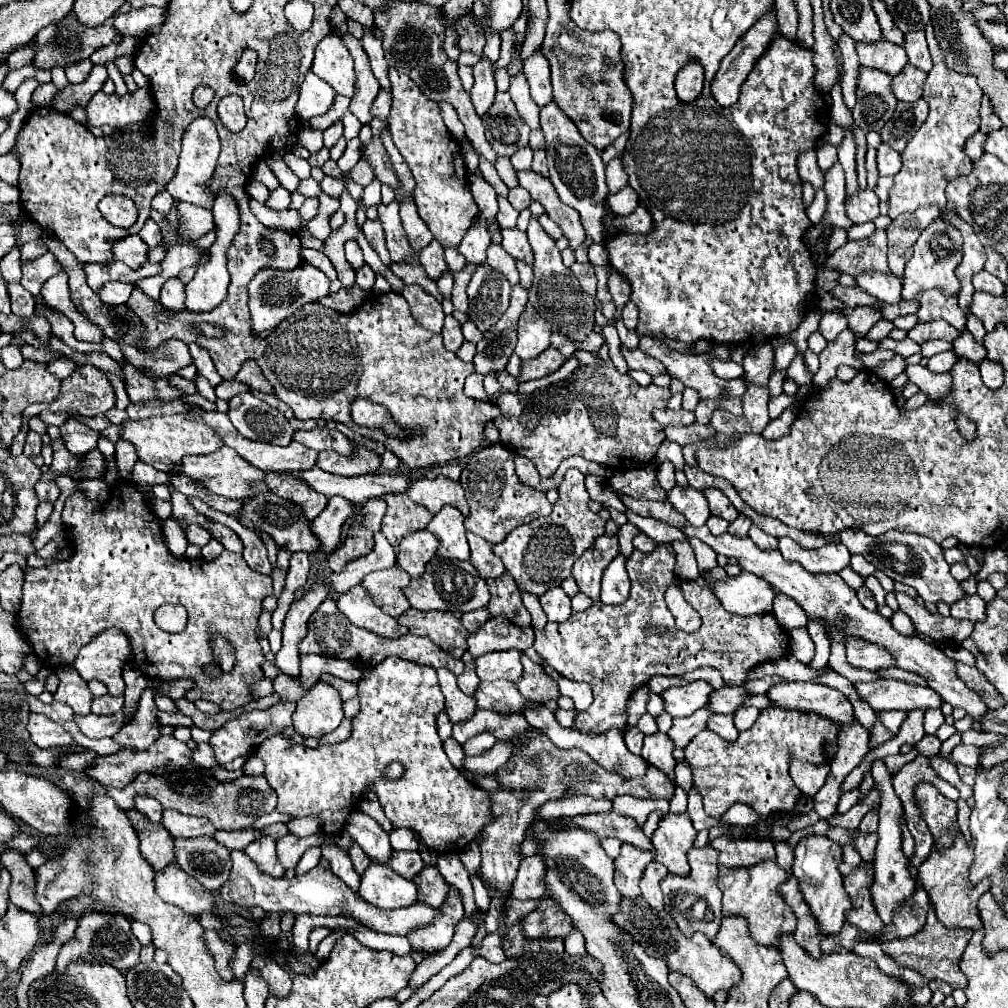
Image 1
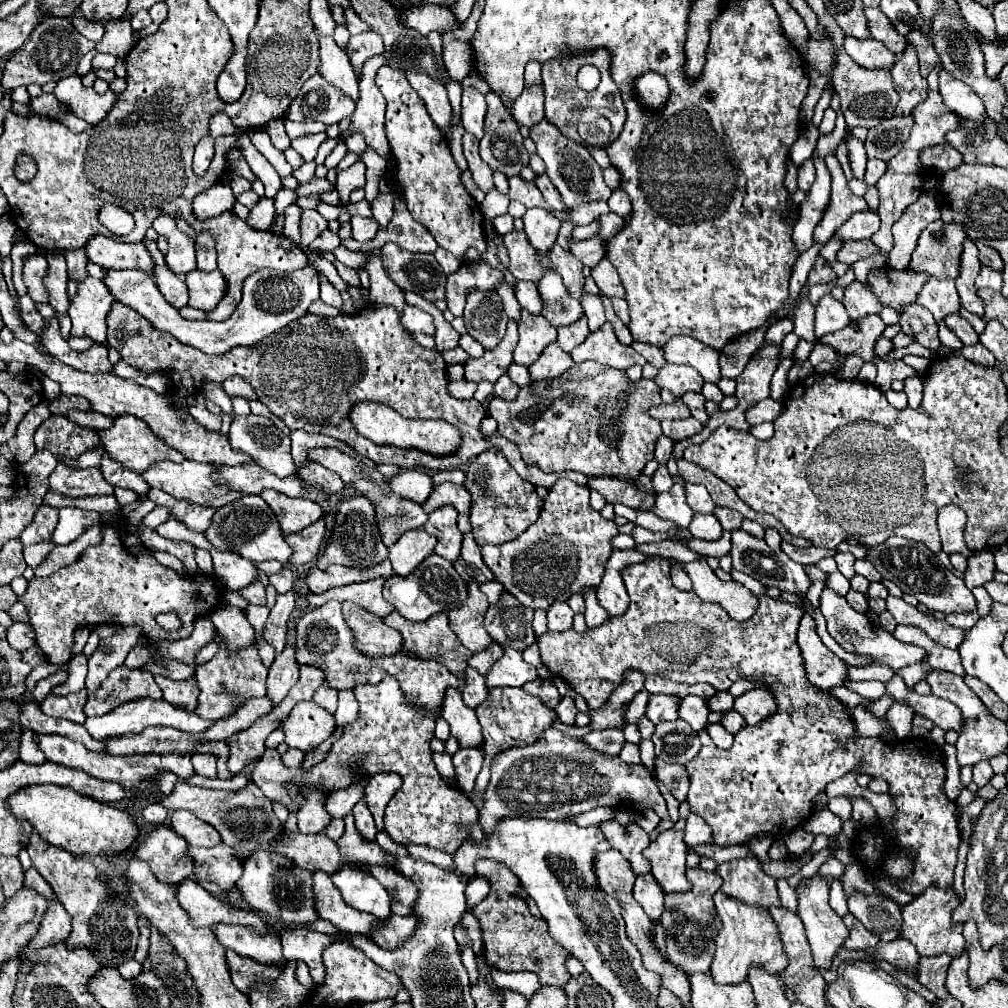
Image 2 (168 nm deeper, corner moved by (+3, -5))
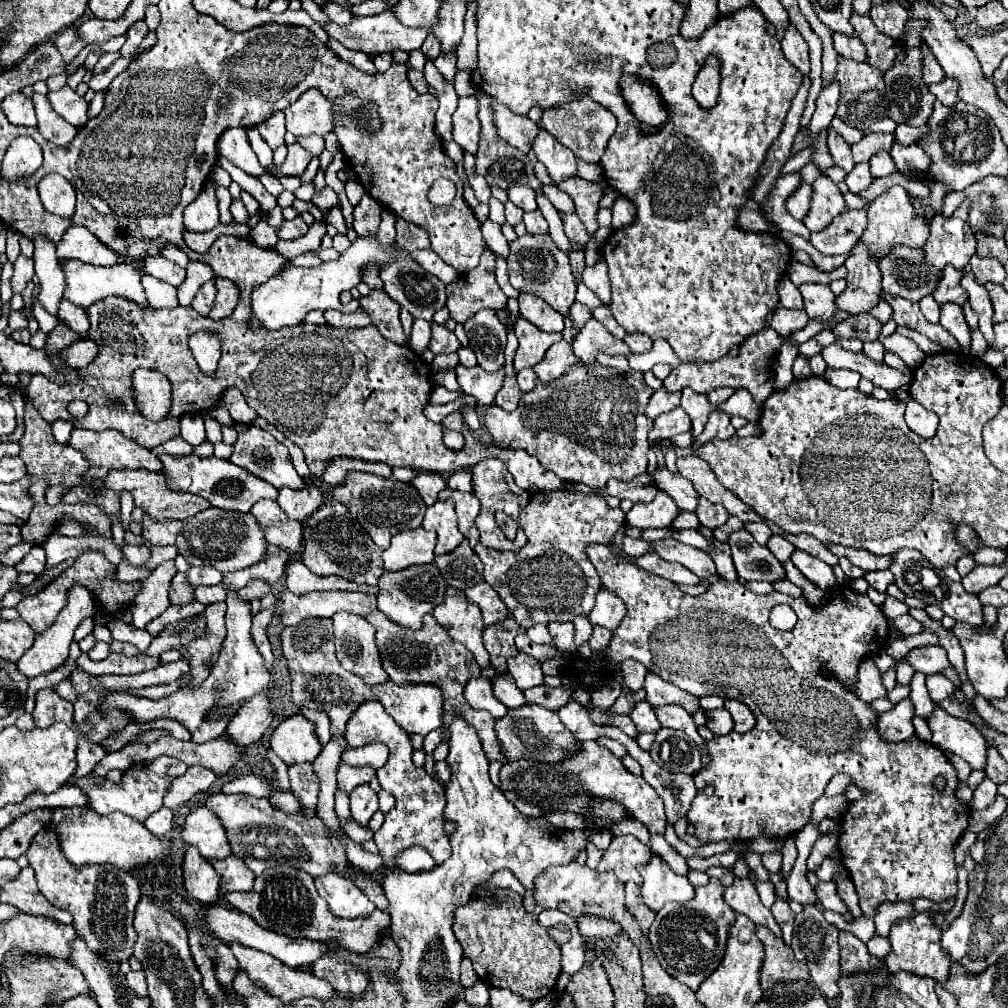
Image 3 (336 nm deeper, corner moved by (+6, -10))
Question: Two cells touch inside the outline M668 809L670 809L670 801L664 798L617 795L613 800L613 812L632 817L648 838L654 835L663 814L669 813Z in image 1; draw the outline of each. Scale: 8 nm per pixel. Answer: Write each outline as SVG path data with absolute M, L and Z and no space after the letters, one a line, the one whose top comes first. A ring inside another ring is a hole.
M617 795L613 800L613 812L625 817L632 817L638 825L644 825L646 818L652 811L667 814L670 809L669 799L644 798L633 795Z
M652 811L646 818L644 825L641 825L642 831L646 837L651 838L654 835L654 831L658 828L658 822L662 819L663 814L661 812Z

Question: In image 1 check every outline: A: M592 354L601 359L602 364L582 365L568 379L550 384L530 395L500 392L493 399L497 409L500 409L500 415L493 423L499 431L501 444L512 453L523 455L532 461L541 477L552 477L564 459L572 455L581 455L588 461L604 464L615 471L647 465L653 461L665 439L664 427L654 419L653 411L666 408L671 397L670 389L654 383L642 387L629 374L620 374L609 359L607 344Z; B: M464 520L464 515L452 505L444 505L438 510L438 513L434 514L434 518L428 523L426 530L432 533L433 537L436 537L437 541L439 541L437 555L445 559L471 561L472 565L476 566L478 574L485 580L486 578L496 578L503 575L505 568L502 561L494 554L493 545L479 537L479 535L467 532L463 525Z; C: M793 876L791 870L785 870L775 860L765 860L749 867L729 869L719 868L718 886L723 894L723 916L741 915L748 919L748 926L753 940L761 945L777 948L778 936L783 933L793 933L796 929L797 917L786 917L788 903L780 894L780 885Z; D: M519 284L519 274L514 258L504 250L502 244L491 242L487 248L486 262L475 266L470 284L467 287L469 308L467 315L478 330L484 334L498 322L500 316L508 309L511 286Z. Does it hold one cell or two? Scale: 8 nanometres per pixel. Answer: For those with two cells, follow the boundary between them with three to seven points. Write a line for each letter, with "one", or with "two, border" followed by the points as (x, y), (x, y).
A: one
B: two, border (467, 532), (465, 537), (470, 552), (469, 560)
C: one
D: two, border (486, 262), (490, 267), (498, 270), (509, 282), (510, 286)

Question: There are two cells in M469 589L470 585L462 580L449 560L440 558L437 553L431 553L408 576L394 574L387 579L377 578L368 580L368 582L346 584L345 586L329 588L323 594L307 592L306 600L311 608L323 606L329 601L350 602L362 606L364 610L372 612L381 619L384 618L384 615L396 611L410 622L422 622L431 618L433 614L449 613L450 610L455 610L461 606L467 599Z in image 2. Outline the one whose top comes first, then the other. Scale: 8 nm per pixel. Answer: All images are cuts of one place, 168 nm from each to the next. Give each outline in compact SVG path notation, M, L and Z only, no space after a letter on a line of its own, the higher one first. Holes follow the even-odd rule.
M431 553L408 576L394 574L387 578L382 596L403 618L407 618L410 622L422 622L431 618L433 614L449 613L450 610L461 606L467 599L469 589L470 585L462 580L449 560L440 558L437 553Z
M377 578L368 580L368 582L346 584L345 586L329 588L323 594L307 592L306 600L311 608L323 606L329 601L350 602L362 606L364 610L372 612L382 619L384 615L394 612L393 605L389 604L382 596L385 581L384 578Z

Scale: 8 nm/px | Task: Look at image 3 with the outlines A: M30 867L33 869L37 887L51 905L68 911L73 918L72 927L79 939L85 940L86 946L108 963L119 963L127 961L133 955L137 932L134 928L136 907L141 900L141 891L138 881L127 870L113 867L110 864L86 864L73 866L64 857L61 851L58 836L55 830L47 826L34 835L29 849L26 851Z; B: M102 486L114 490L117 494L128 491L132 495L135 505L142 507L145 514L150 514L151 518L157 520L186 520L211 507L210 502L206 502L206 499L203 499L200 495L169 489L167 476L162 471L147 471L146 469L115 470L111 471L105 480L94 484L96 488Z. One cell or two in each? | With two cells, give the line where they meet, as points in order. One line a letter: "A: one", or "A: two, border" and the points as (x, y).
A: one
B: one

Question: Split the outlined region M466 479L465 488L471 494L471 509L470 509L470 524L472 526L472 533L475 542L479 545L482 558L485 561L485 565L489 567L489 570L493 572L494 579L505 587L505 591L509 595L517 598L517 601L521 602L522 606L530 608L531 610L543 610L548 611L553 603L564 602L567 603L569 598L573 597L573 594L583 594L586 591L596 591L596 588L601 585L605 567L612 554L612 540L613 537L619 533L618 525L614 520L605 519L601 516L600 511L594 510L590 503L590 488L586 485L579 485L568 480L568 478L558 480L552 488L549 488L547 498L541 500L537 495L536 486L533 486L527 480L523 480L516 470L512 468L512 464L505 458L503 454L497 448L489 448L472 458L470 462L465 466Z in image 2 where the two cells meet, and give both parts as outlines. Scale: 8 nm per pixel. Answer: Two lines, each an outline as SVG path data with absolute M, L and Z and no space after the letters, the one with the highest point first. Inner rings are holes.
M485 450L467 463L465 471L464 485L471 494L470 524L479 547L515 540L537 520L543 500L537 495L536 486L523 480L500 450Z
M558 480L543 500L538 518L517 539L505 544L484 544L480 547L485 565L493 572L494 579L505 587L509 595L517 598L522 606L531 610L548 611L553 603L567 603L573 594L596 591L601 585L605 567L612 554L613 537L619 533L614 520L605 519L590 503L590 488L568 480Z

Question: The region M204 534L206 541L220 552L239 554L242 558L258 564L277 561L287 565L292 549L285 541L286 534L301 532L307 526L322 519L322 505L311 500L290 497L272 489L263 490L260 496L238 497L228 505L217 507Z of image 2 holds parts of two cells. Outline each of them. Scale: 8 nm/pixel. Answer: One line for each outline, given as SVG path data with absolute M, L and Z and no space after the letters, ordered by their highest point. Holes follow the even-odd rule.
M272 489L263 490L260 496L274 512L282 535L301 532L324 514L322 505L305 498L290 497Z
M261 496L238 497L228 505L217 507L217 512L212 514L210 525L204 534L206 541L220 552L239 554L242 558L258 564L265 561L277 561L287 565L292 549L282 535L274 512L266 505Z

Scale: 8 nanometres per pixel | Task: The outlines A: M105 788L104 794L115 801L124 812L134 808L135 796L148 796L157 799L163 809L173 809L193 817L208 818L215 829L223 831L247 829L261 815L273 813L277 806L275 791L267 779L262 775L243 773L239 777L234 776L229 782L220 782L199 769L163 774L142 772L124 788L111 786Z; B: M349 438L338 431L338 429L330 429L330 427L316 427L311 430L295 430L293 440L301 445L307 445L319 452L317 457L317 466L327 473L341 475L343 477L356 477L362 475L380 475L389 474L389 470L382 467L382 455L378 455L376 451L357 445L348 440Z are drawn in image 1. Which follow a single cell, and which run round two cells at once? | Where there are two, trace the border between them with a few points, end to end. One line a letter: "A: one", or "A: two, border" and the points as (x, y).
A: one
B: two, border (351, 442), (352, 450), (349, 453), (332, 449), (324, 449), (319, 452)

